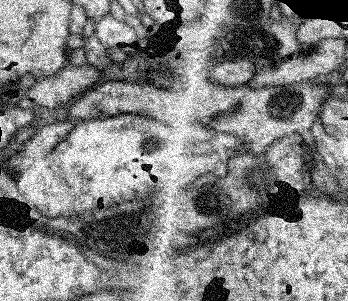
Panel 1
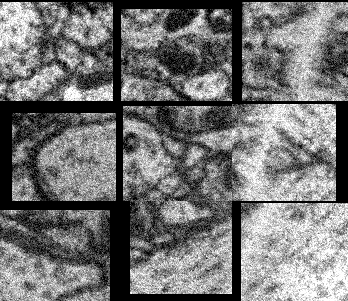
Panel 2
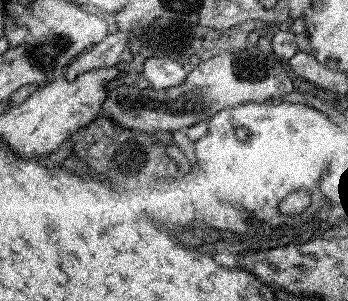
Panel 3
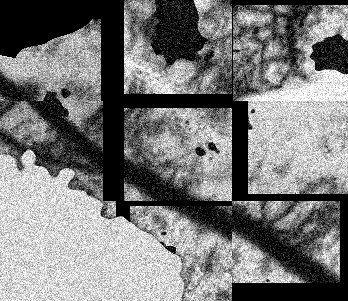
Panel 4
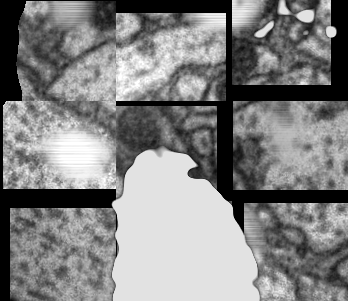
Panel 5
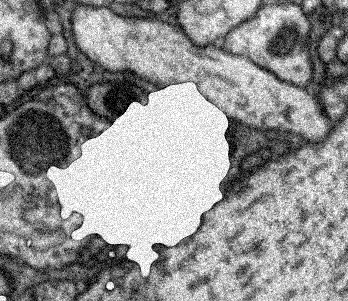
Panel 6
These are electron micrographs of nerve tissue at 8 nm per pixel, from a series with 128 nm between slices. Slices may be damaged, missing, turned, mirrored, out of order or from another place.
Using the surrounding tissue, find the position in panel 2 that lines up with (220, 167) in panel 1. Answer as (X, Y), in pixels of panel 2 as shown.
(200, 176)

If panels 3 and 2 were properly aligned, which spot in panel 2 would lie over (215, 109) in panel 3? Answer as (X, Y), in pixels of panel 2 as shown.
(146, 127)

